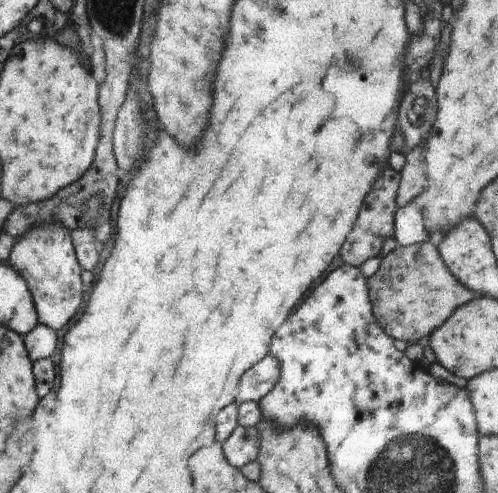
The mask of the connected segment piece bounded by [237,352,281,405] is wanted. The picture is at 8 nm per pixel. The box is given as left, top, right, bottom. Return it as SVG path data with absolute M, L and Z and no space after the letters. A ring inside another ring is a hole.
M271 352L256 366L252 366L248 370L248 376L244 376L242 392L237 403L239 405L248 401L258 403L275 387L280 378L280 367L279 360Z

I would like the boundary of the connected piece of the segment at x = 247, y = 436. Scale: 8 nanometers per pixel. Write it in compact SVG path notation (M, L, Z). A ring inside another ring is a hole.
M240 424L230 437L228 442L224 443L227 457L233 465L243 469L248 463L258 460L259 456L259 429Z

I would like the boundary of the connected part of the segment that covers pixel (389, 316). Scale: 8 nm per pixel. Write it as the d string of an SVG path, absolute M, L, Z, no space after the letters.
M429 240L413 245L399 245L384 258L382 257L379 269L373 276L367 278L367 287L378 324L387 335L393 339L405 340L407 344L426 342L428 336L440 328L459 307L470 303L476 297L482 296L463 285L451 273L451 269L444 264L439 249Z

